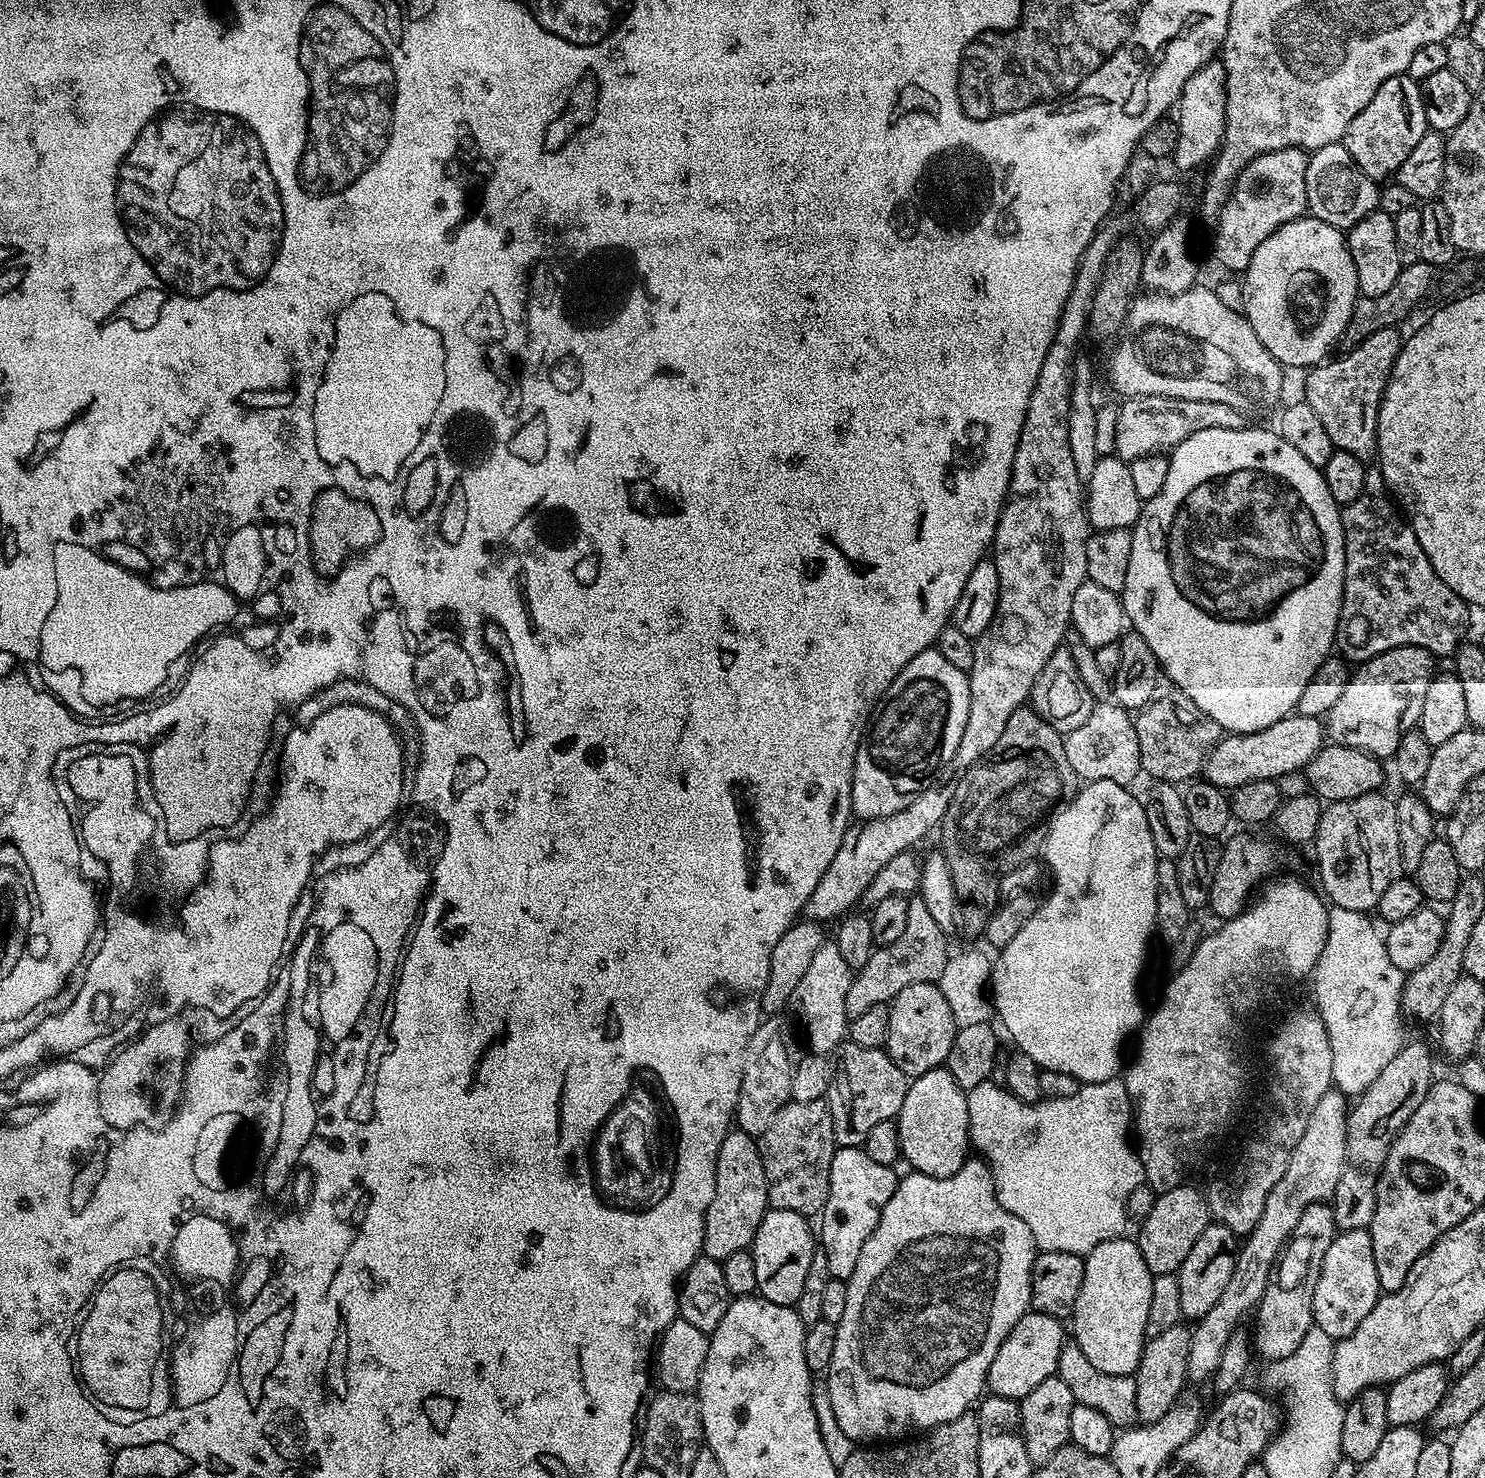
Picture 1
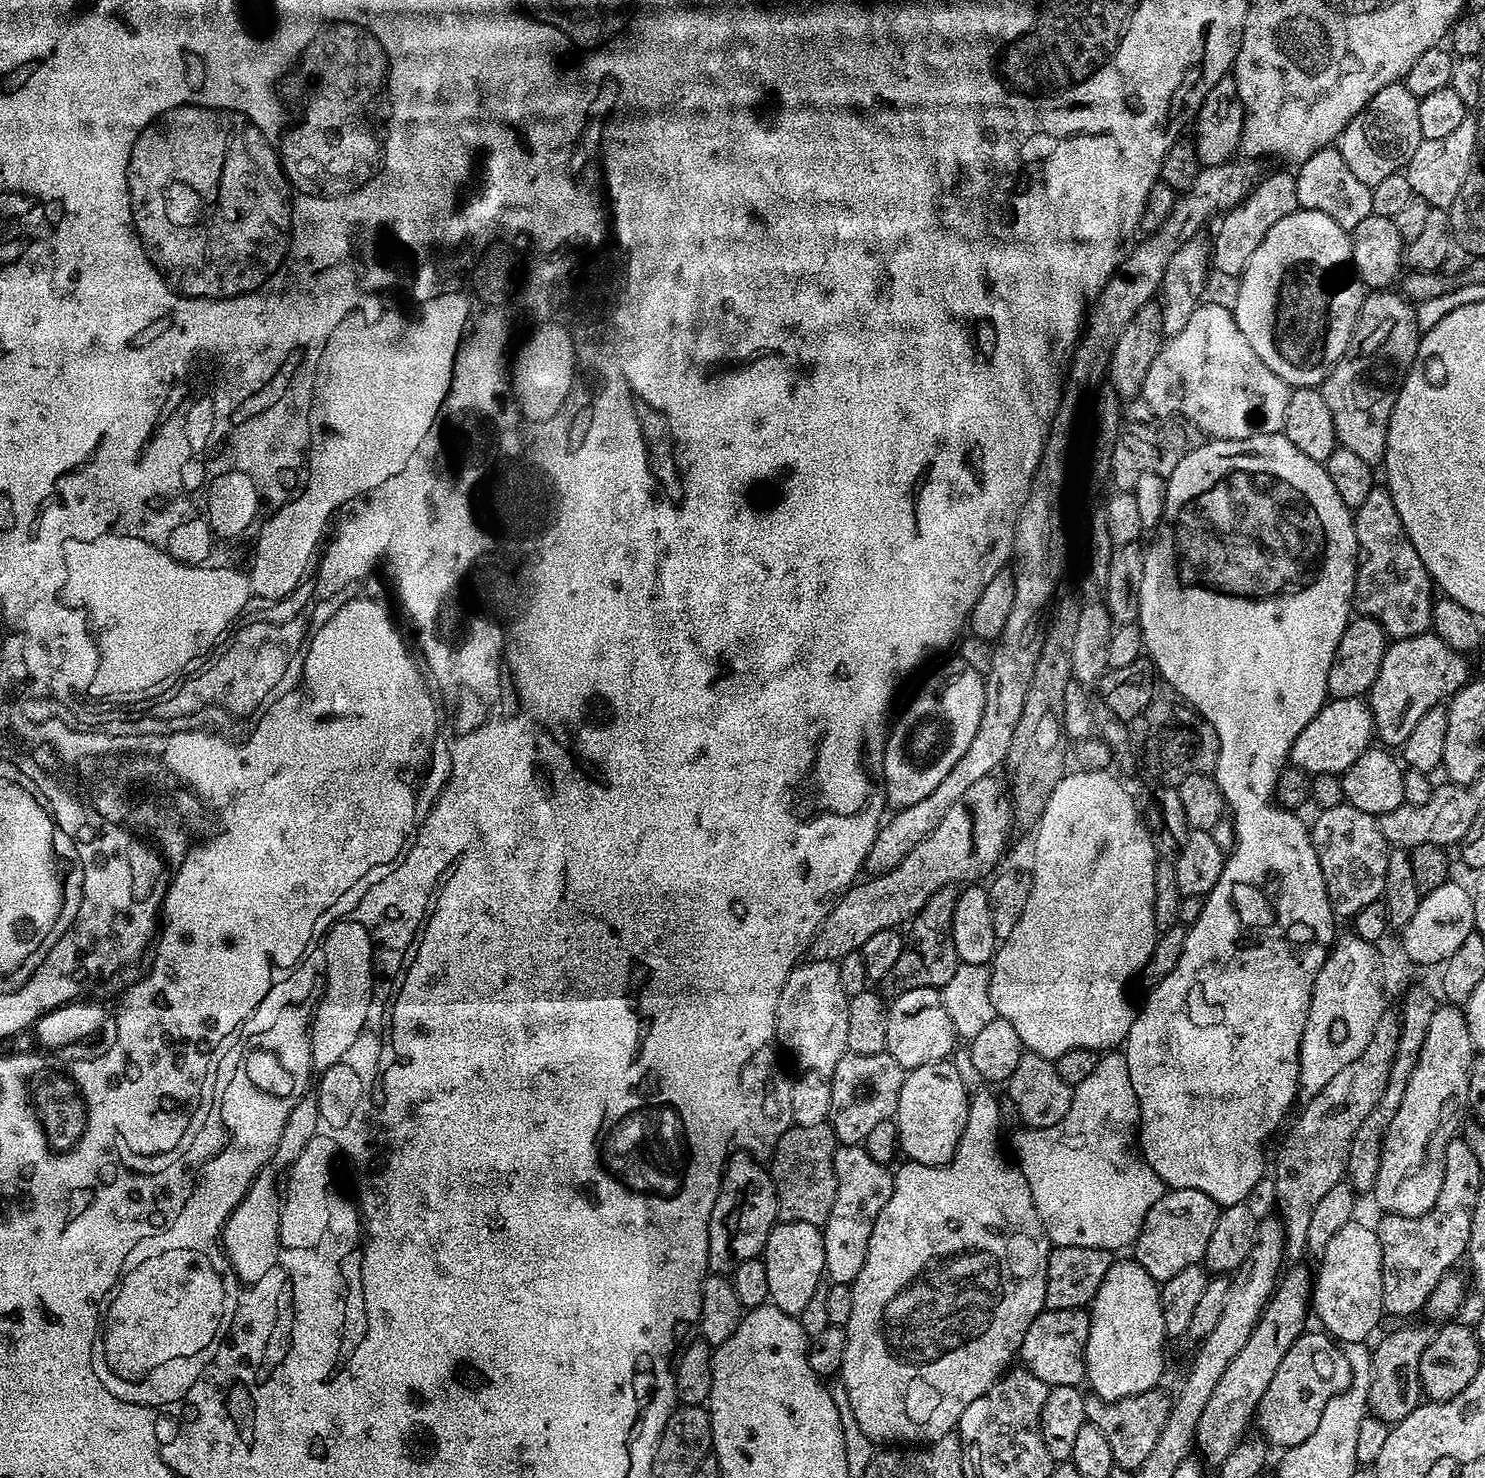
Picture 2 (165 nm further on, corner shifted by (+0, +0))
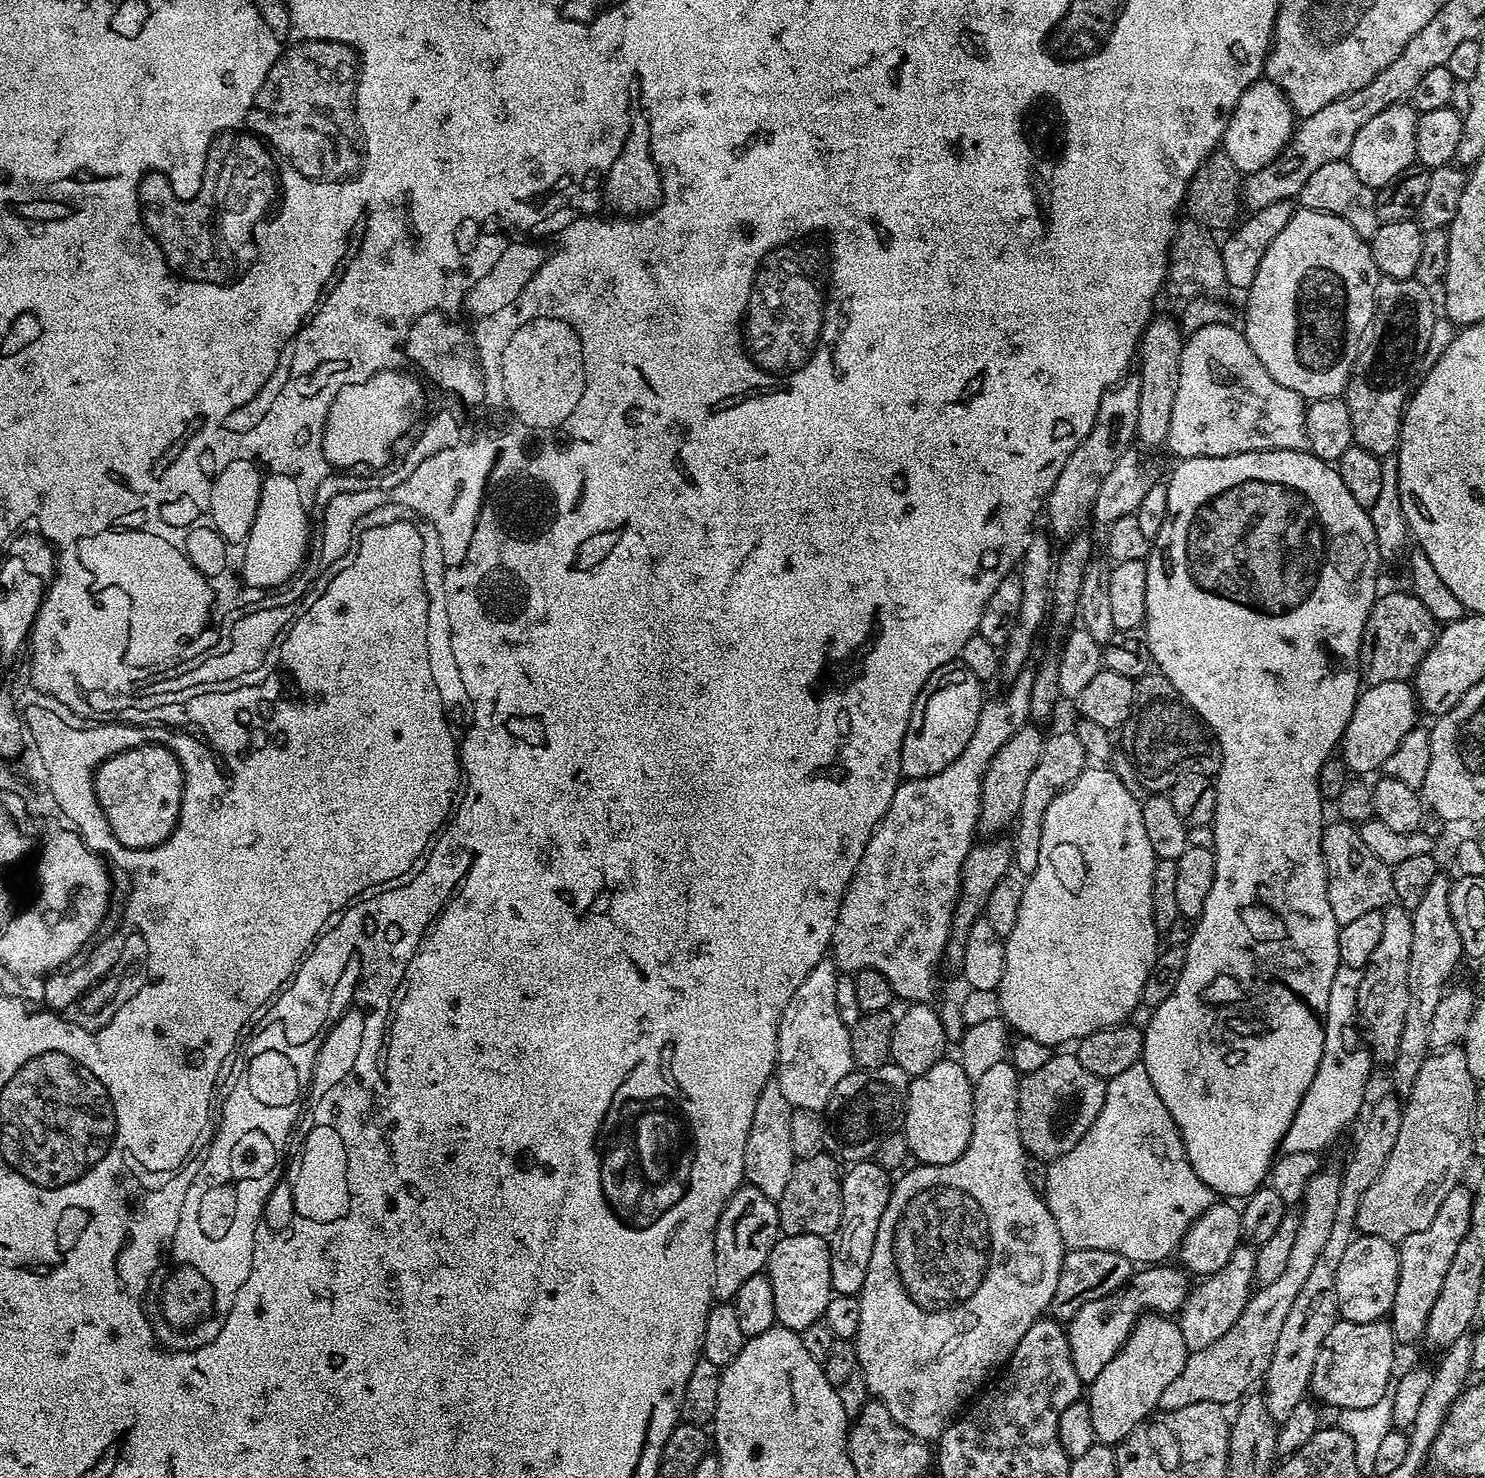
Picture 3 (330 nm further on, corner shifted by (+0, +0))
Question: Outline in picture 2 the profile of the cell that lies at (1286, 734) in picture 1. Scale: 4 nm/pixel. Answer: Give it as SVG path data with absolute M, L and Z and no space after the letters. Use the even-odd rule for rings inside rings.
M1329 699L1323 711L1312 720L1310 726L1298 736L1292 747L1291 763L1296 768L1317 776L1334 774L1340 776L1350 770L1374 744L1374 717L1367 699Z

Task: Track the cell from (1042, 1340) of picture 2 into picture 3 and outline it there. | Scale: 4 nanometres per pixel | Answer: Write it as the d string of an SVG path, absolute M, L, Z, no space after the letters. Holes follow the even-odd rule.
M1161 1262L1155 1266L1144 1266L1117 1292L1106 1294L1094 1302L1086 1302L1078 1314L1067 1321L1068 1349L1074 1362L1074 1370L1082 1382L1090 1382L1102 1374L1106 1362L1122 1350L1124 1343L1136 1328L1136 1321L1145 1314L1179 1313L1184 1299L1190 1291L1189 1273L1179 1266Z

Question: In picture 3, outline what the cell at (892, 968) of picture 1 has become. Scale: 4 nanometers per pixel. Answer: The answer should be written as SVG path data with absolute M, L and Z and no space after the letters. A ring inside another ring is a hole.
M984 838L973 843L972 848L966 854L966 862L962 862L962 874L960 875L960 898L956 901L956 909L952 912L952 929L948 935L948 945L944 951L943 963L959 969L964 963L964 951L970 934L970 926L974 926L976 920L984 914L986 902L990 902L990 893L994 886L1002 882L1004 876L1009 875L1013 867L1013 841L1006 838Z

